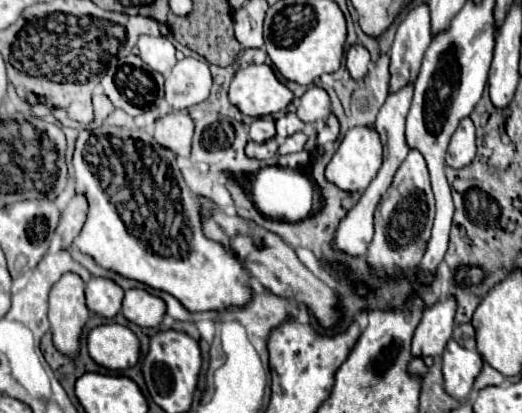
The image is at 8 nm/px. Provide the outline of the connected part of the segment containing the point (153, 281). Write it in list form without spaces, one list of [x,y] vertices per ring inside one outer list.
[[[101,129],[101,131],[82,130],[77,138],[77,147],[73,155],[73,177],[75,177],[75,189],[79,193],[85,193],[89,201],[89,213],[87,221],[75,237],[75,245],[91,255],[101,267],[121,273],[129,279],[137,279],[141,283],[147,283],[153,289],[161,289],[177,297],[189,311],[221,311],[231,305],[247,305],[253,291],[247,285],[247,273],[241,265],[241,261],[233,255],[229,255],[219,243],[207,239],[201,229],[199,219],[199,203],[197,197],[189,191],[185,185],[175,155],[169,149],[153,145],[153,139],[149,133],[137,133],[137,131],[121,131],[121,129]]]

